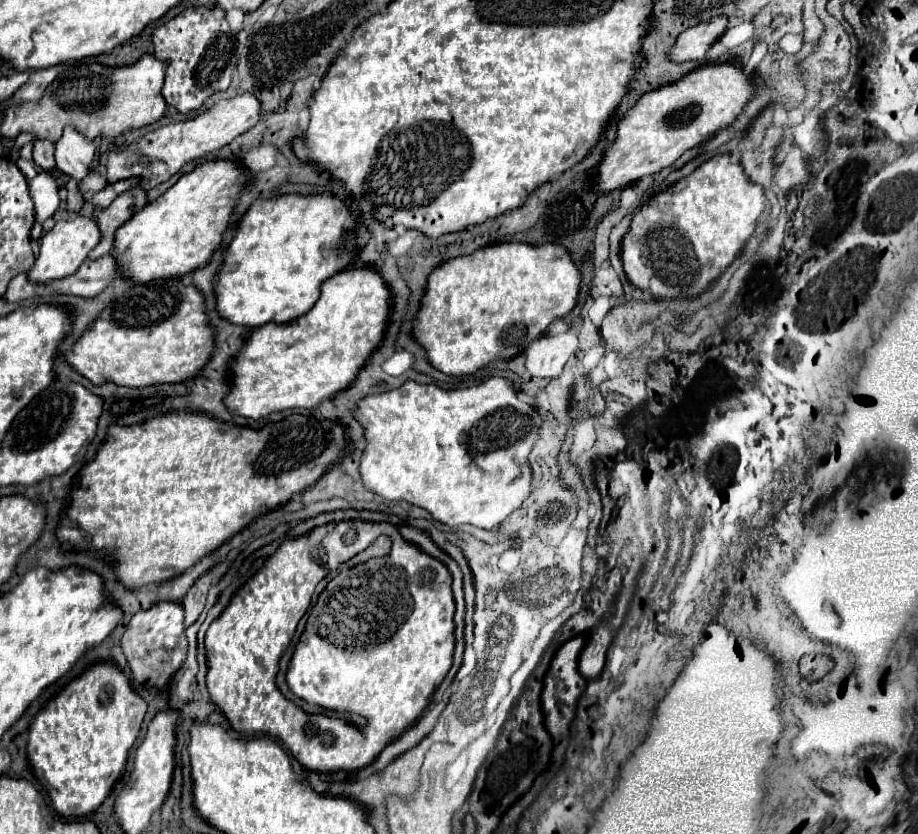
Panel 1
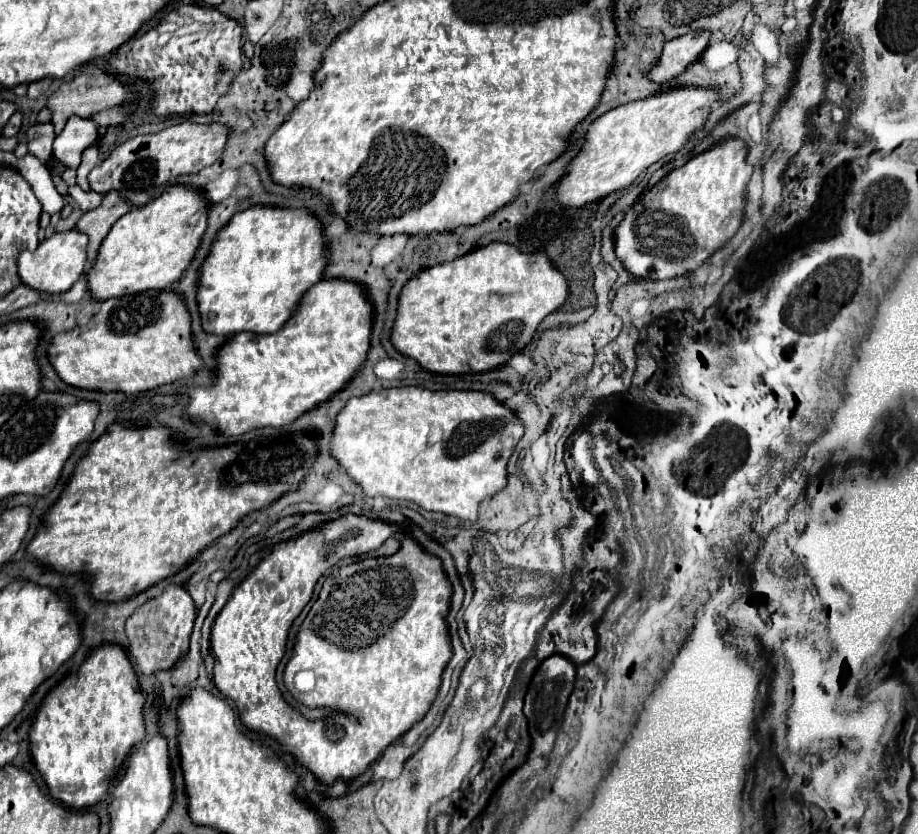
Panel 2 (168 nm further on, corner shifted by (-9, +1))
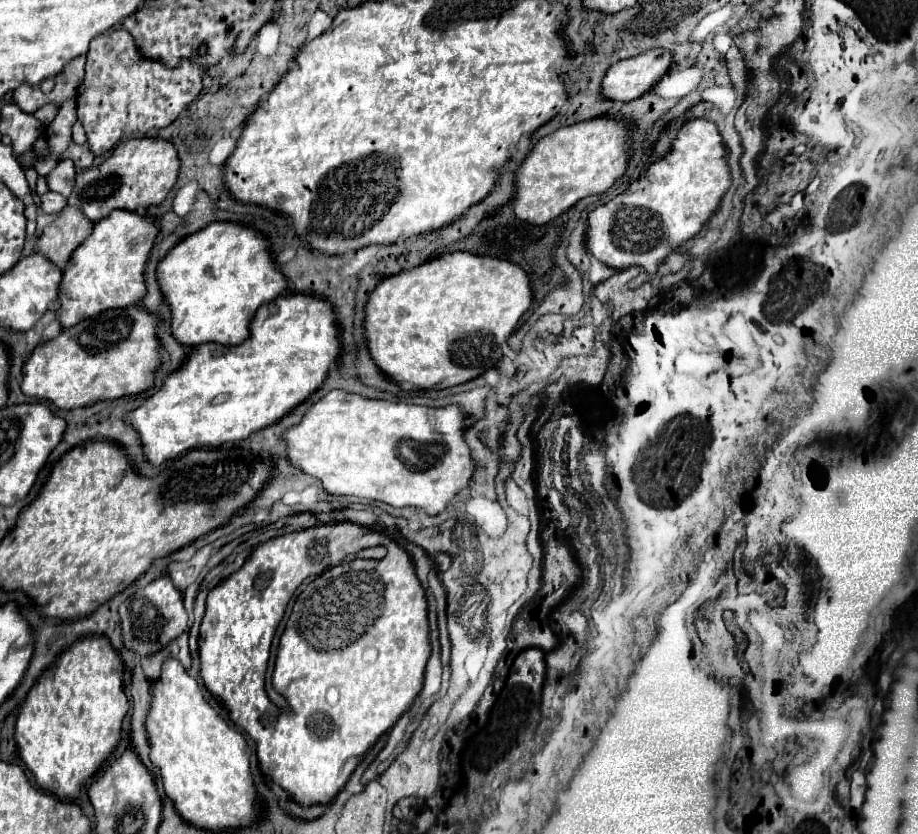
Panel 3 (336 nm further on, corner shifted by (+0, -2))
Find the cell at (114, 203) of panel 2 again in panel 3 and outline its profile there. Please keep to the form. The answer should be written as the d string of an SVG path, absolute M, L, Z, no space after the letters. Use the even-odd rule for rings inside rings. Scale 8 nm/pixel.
M66 207L66 213L60 213L54 223L50 223L38 243L38 251L46 253L50 261L56 261L60 269L70 263L74 249L92 233L94 221L90 221L82 209Z

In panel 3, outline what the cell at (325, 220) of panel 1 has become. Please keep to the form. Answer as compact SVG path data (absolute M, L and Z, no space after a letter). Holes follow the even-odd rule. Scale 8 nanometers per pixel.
M216 221L182 239L158 265L160 289L172 309L172 335L188 347L218 341L220 345L238 345L250 337L250 321L258 307L288 289L288 277L280 271L272 255L270 241L254 227L232 221Z

